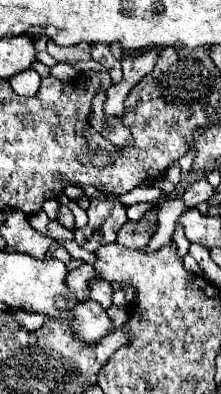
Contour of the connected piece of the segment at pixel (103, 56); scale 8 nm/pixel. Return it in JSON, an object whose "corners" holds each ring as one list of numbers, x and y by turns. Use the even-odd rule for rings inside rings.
{"corners":[[94,44,94,46,92,46,92,58,94,58,96,62,100,62,100,64,108,70,112,84,118,84,118,82,122,80,122,66,120,66,120,62,110,54,110,46,108,46,108,44]]}

